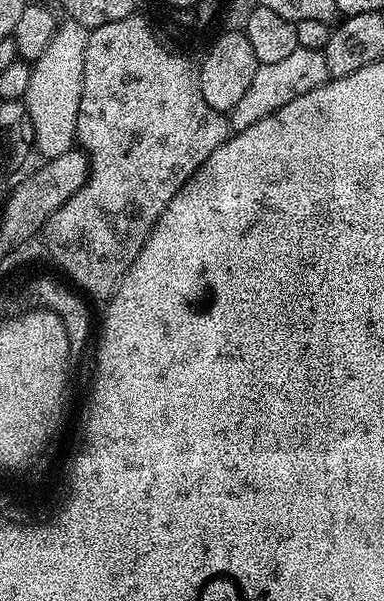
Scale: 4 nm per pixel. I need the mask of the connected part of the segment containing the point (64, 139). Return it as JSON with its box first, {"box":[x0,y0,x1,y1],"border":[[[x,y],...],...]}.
{"box":[24,20,90,160],"border":[[[73,20],[59,21],[52,44],[44,48],[44,56],[33,59],[24,99],[28,114],[32,116],[34,146],[49,160],[64,156],[75,149],[80,116],[80,96],[84,88],[84,48],[88,48],[90,30]]]}

